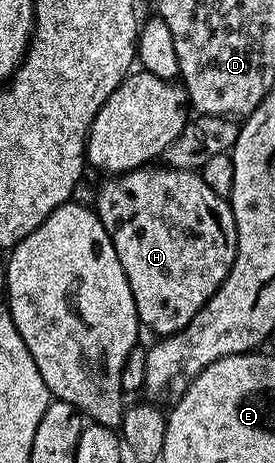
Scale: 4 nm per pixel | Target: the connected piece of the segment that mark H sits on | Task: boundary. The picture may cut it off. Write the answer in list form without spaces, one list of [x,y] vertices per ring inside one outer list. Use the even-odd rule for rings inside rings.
[[[145,166],[135,168],[132,172],[121,172],[112,174],[107,177],[108,180],[96,192],[96,204],[94,203],[94,211],[96,216],[102,222],[102,226],[106,226],[106,234],[110,234],[110,238],[114,242],[114,250],[118,250],[118,262],[122,262],[122,270],[126,270],[126,278],[130,282],[130,290],[134,294],[134,302],[136,303],[136,313],[140,319],[141,325],[145,329],[148,328],[152,332],[157,332],[157,337],[163,338],[172,336],[175,332],[180,332],[188,325],[198,314],[198,310],[204,308],[204,303],[215,294],[222,286],[222,282],[230,274],[232,263],[236,257],[236,223],[234,222],[234,214],[232,213],[231,203],[227,199],[224,200],[203,180],[199,171],[188,171],[186,169],[172,169],[165,166]]]

